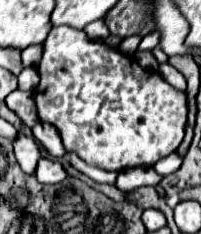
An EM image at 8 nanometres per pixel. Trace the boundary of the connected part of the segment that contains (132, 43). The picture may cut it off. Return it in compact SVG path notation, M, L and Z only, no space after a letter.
M141 36L123 38L119 45L119 51L129 55L134 54L138 50L138 44L140 44L141 39Z

